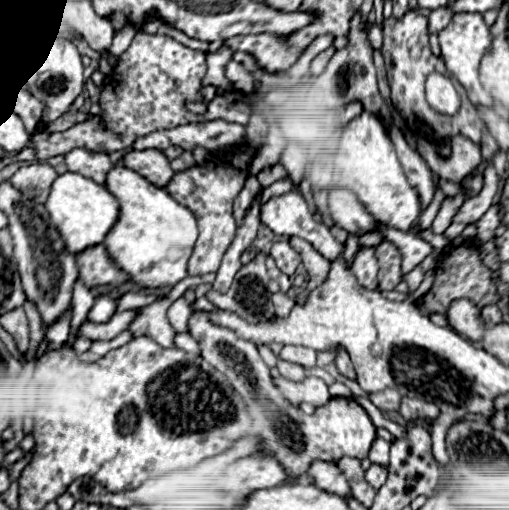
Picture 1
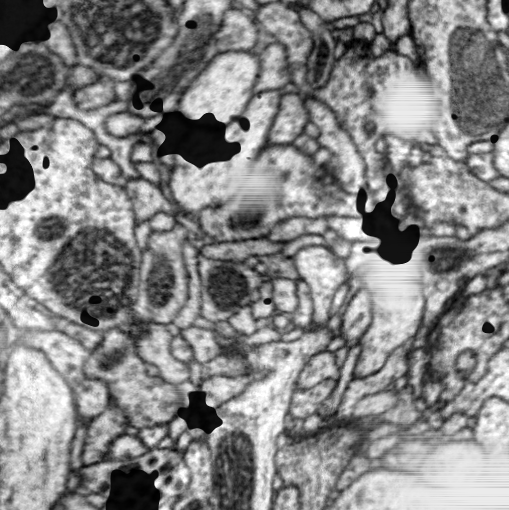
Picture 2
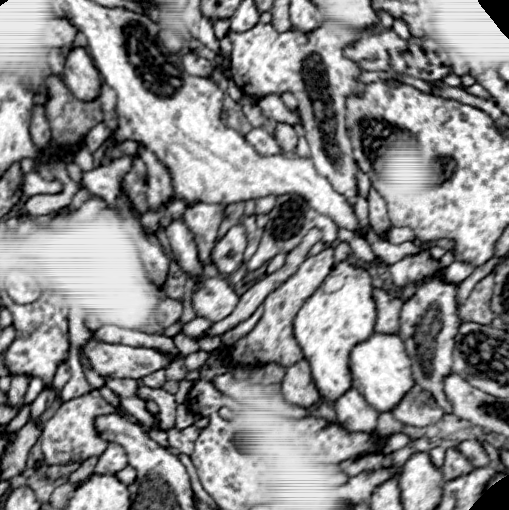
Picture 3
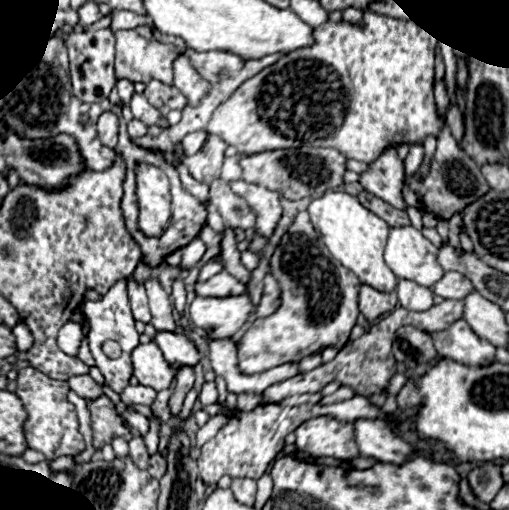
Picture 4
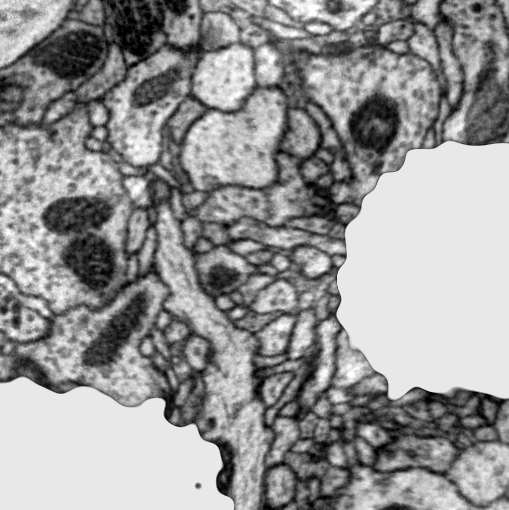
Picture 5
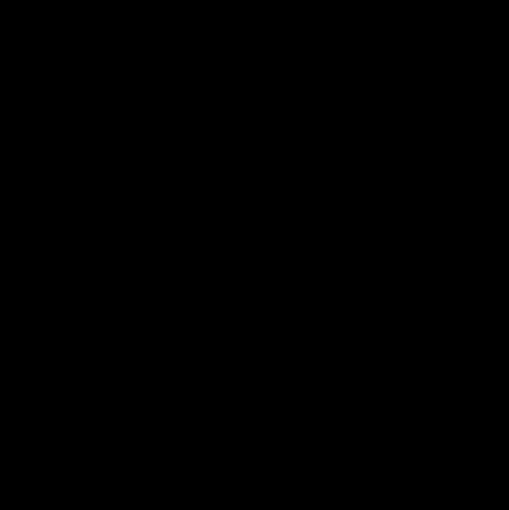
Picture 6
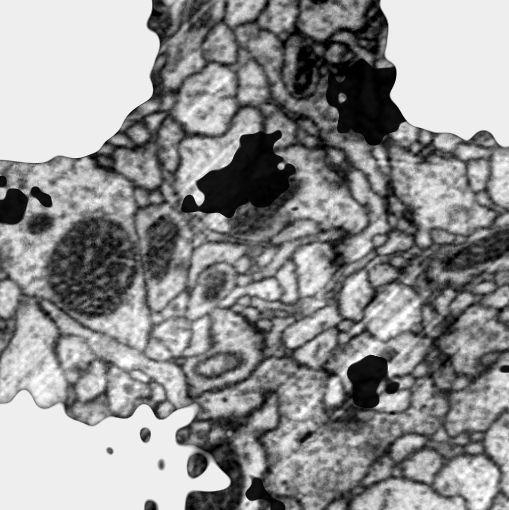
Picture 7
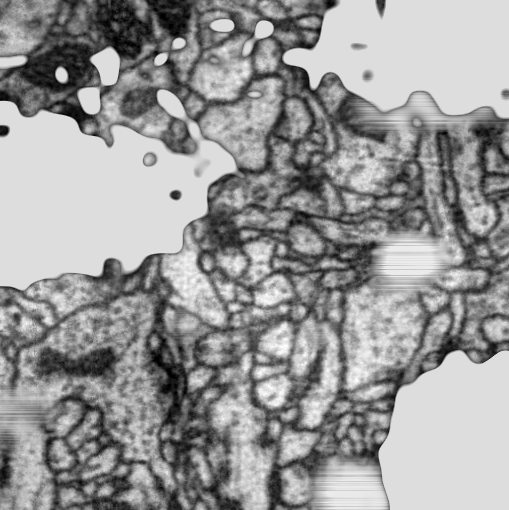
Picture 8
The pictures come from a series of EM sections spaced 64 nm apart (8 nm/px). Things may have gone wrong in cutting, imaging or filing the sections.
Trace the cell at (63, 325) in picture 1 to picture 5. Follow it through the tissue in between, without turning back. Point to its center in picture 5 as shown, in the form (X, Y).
(97, 112)

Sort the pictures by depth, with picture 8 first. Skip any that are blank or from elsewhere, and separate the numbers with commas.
8, 5, 3, 1, 2, 7, 4

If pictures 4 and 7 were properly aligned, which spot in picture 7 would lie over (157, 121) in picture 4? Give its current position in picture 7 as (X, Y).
(146, 392)

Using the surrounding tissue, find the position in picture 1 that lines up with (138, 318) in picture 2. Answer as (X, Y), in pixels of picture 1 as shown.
(253, 391)

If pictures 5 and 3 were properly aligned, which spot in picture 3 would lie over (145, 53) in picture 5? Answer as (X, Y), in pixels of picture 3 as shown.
(461, 341)

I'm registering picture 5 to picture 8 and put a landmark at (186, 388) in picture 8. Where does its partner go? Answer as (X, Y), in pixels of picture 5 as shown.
(184, 390)

